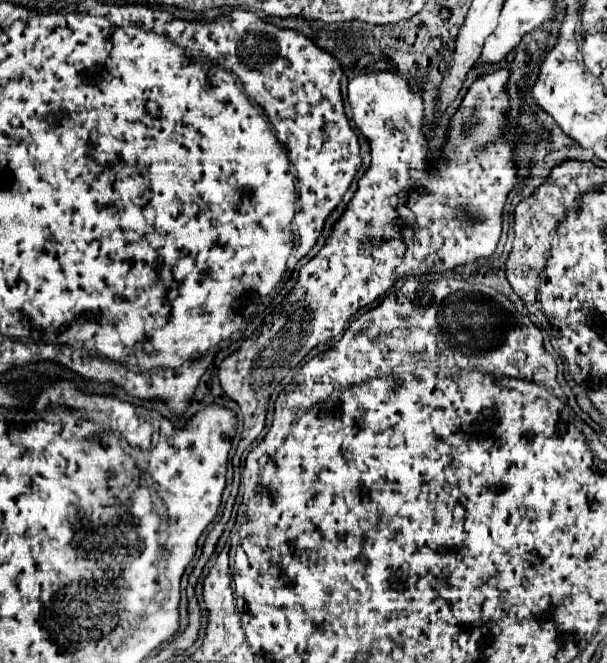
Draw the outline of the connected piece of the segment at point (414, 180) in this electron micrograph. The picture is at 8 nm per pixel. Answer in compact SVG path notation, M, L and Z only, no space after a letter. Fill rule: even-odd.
M505 67L505 69L493 69L489 73L483 73L479 79L473 81L473 85L469 87L469 91L465 93L459 109L455 111L455 115L449 119L449 127L447 127L447 133L445 133L445 145L441 147L441 151L437 153L435 159L427 159L429 155L429 139L425 137L423 133L423 97L421 97L421 85L425 83L425 77L403 77L401 73L397 71L391 71L391 69L381 69L381 71L371 71L371 73L359 73L355 75L351 81L349 81L349 87L347 87L347 97L349 97L349 105L351 105L351 113L353 113L353 121L355 125L359 127L359 131L363 133L363 137L369 141L371 145L371 167L367 169L367 173L363 173L363 177L359 179L359 187L353 195L353 199L347 203L343 215L339 217L339 221L333 225L333 233L329 235L329 239L325 241L325 245L321 247L321 251L307 263L299 269L299 277L297 277L297 283L295 287L289 291L287 295L287 309L281 311L279 315L275 315L275 319L271 323L265 323L263 325L263 331L257 335L257 337L247 337L241 347L231 353L227 359L223 359L221 367L219 367L219 379L221 379L221 387L223 391L239 403L239 409L241 409L241 415L243 415L243 437L249 439L249 441L255 441L259 437L259 433L263 431L265 427L265 415L267 415L267 405L269 405L269 399L275 391L275 387L281 383L281 379L289 373L291 367L295 367L317 343L323 343L327 339L333 339L337 337L339 333L345 331L345 327L349 325L349 319L361 309L361 307L367 307L373 303L377 297L385 295L397 281L397 267L405 261L407 253L411 255L411 261L417 261L415 263L415 275L427 275L427 273L445 273L445 271L453 271L461 265L467 265L467 263L477 263L477 261L483 261L483 259L489 259L497 247L497 241L501 237L501 223L503 223L503 205L505 205L505 199L507 195L515 189L517 181L519 181L519 167L515 163L515 153L517 153L517 147L521 143L527 143L527 133L519 133L519 125L515 121L509 121L505 115L507 111L511 111L511 105L509 105L509 95L507 95L507 83L509 83L509 77L511 77L511 69ZM299 313L307 313L307 319L299 319Z

